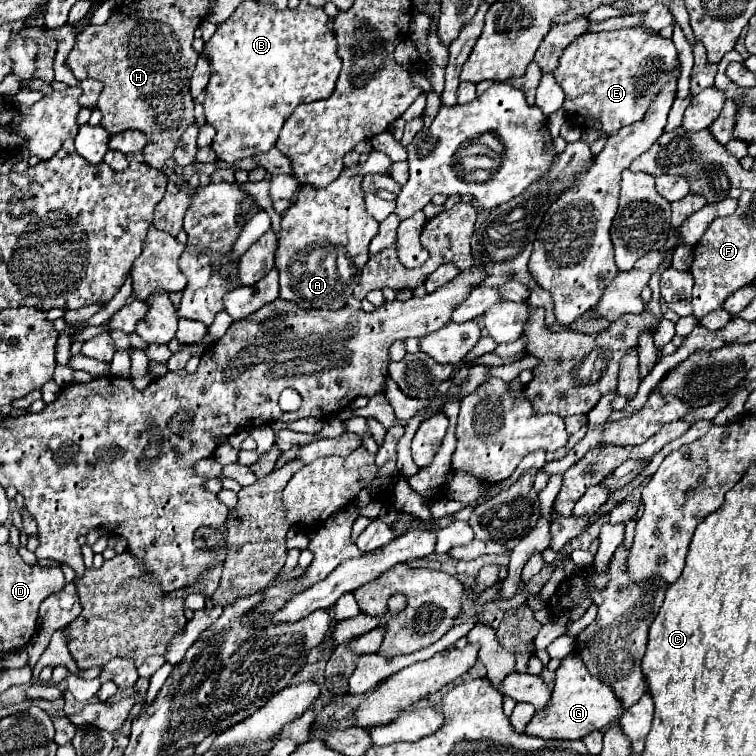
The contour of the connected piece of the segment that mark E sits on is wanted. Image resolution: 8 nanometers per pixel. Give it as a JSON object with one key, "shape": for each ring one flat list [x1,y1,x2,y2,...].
{"shape":[[643,29,601,31,601,33,585,33,585,35,581,35,581,37,577,37,577,39,575,39,575,41,563,51,563,55,561,55,561,59,559,59,559,67,557,67,557,71,555,71,555,81,559,83,559,87,561,87,563,93,565,93,563,109,565,109,565,113,567,113,567,119,575,121,581,129,593,127,593,129,597,129,597,131,603,131,605,135,615,135,621,127,631,125,631,123,637,123,639,119,643,119,643,115,645,115,645,111,647,111,651,99,659,93,659,87,663,87,663,83,665,83,667,79,671,79,671,73,673,73,673,65,675,65,675,61,677,61,677,49,675,49,673,41,671,41,671,39,663,39,661,35,647,35]]}

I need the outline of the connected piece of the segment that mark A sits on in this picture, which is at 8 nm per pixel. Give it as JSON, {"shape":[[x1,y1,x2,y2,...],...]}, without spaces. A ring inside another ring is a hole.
{"shape":[[359,165,343,167,341,175,323,189,303,185,295,205,283,215,281,239,275,255,275,267,279,269,281,299,297,303,301,309,341,309,353,295,359,283,361,269,369,261,369,243,379,231,379,223,365,209,365,193,361,189,363,175]]}

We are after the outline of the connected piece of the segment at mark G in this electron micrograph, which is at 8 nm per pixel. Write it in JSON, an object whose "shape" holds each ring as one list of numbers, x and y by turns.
{"shape":[[571,653,561,661,557,669,551,707,547,707,547,711,535,713,525,733,543,739,583,739,585,735,607,727,621,715,623,705,619,703,619,697,613,693,613,689,593,677,577,653]]}

